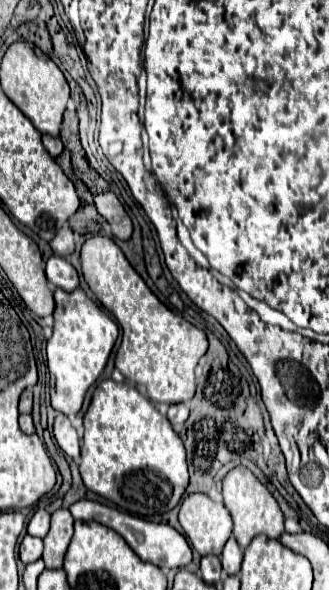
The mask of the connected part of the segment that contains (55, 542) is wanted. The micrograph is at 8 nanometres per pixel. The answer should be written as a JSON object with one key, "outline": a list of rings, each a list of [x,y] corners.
{"outline":[[[59,508],[51,514],[51,530],[43,538],[45,550],[43,550],[43,562],[47,568],[61,568],[63,556],[67,552],[67,546],[73,536],[73,516],[69,510]]]}

